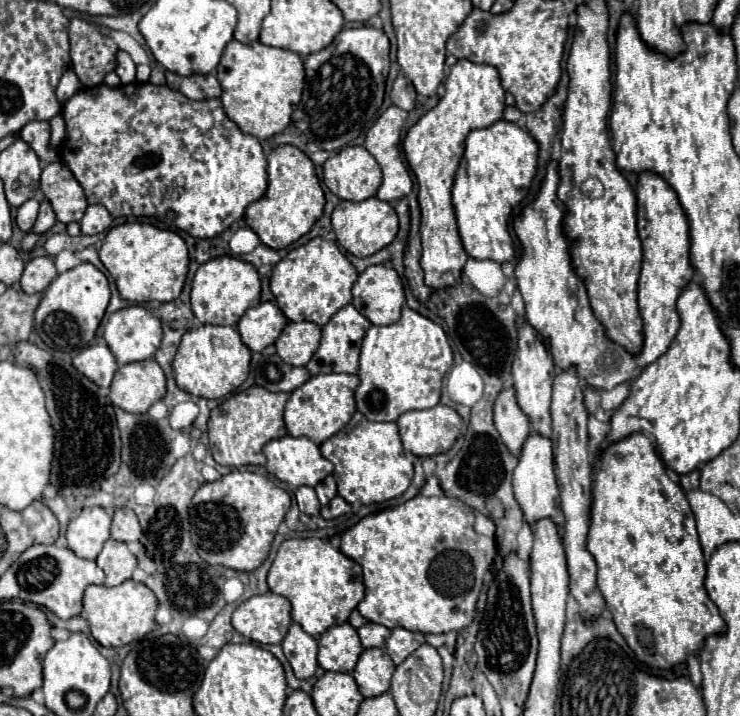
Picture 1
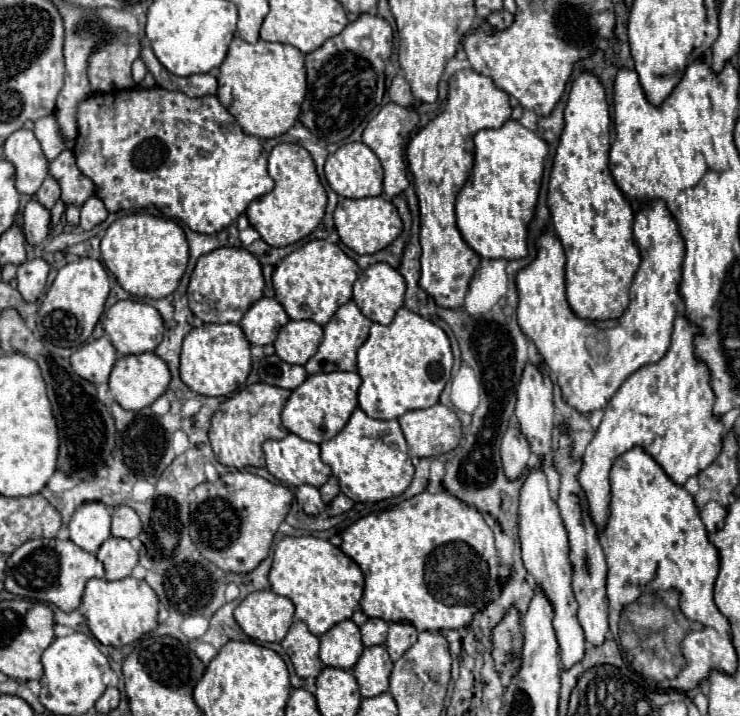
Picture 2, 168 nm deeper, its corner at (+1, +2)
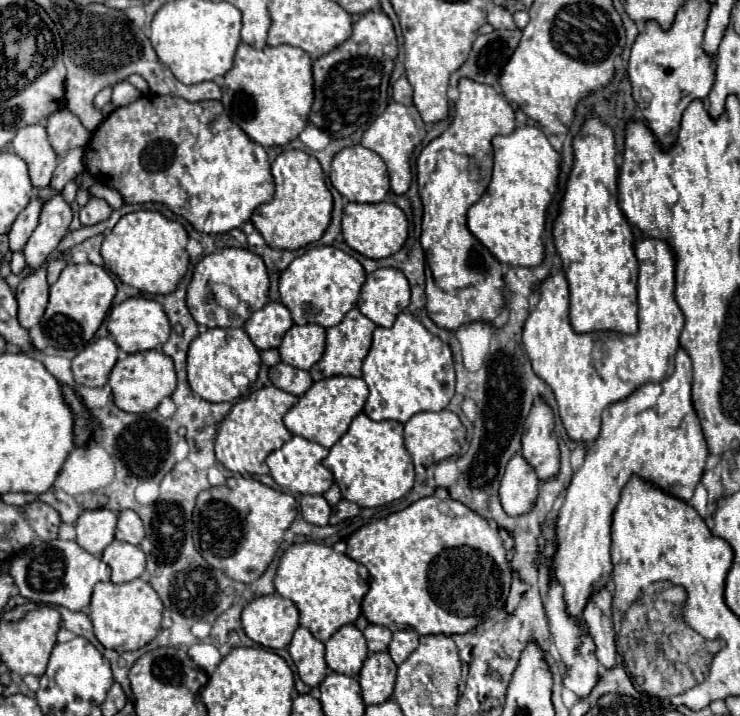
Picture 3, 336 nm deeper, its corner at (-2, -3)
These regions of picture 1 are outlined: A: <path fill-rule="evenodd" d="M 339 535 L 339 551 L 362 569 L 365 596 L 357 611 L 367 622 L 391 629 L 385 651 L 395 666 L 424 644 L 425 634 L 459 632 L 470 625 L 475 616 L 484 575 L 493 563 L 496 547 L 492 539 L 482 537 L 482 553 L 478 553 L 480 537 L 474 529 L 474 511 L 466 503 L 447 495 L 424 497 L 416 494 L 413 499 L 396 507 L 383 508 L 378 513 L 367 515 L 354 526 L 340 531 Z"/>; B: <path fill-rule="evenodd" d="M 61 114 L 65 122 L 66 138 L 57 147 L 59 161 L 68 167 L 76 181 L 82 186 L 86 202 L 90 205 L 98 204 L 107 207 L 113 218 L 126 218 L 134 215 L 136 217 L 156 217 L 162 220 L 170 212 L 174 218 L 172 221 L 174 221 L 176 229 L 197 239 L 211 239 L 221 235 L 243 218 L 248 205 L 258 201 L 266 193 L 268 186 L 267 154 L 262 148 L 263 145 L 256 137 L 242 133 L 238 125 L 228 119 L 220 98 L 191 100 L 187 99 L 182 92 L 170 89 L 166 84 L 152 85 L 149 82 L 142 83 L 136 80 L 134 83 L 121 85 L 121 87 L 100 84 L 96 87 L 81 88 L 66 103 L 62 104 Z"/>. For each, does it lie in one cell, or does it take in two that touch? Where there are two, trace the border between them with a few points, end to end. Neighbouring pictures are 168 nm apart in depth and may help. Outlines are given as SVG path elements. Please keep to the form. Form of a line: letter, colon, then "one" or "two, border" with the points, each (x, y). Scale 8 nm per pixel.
A: two, border (391, 630), (395, 626), (403, 626), (412, 631), (419, 631), (423, 635)
B: one

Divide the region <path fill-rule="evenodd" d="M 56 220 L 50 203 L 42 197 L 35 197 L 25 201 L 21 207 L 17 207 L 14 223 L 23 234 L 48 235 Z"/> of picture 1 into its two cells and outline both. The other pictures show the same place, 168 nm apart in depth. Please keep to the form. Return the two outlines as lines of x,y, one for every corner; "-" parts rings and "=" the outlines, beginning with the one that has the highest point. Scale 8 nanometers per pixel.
38,197
28,199
21,207
17,207
14,223
18,226
18,230
22,231
23,234
29,233
32,230
37,216
40,203
=
38,197
38,200
40,203
38,216
34,225
32,226
32,230
30,230
29,233
48,235
57,219
50,203
47,203
42,197

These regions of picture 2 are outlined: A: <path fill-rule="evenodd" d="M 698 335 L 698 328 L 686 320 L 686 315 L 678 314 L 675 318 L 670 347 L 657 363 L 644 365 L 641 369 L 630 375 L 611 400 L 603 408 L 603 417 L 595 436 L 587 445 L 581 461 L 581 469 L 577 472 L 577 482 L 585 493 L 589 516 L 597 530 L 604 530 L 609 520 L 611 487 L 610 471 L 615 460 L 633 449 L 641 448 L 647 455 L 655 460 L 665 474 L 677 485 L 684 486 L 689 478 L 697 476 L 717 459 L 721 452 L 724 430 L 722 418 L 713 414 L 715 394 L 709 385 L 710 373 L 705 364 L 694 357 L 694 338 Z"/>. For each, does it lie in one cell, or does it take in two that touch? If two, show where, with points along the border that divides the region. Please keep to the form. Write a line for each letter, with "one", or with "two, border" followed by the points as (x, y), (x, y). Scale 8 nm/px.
A: one

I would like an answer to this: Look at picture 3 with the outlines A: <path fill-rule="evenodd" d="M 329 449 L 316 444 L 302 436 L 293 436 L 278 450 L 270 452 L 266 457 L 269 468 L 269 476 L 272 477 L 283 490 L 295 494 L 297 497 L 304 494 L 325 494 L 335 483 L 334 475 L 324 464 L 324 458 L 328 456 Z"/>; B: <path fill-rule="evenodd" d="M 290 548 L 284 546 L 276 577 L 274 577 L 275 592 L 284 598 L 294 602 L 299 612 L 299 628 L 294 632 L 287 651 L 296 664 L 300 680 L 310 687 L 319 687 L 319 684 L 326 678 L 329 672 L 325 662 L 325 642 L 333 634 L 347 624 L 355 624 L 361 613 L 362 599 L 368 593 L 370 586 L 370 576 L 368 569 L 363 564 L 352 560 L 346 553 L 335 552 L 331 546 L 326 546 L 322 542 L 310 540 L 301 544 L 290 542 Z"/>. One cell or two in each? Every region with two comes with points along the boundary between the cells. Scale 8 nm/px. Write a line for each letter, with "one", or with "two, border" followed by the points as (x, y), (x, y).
A: one
B: two, border (299, 625), (305, 627), (324, 643)

